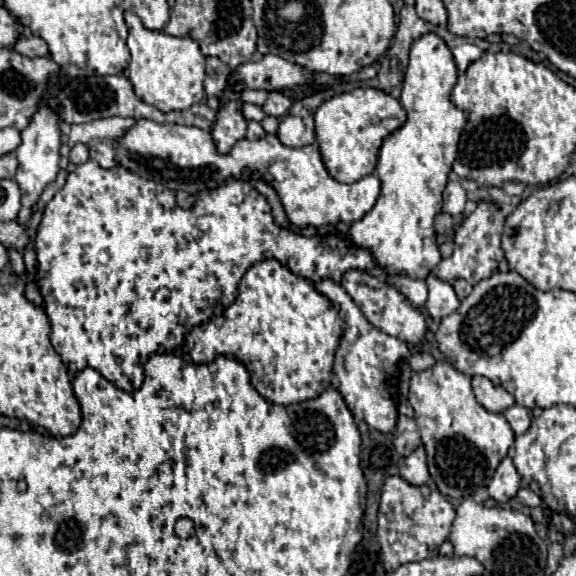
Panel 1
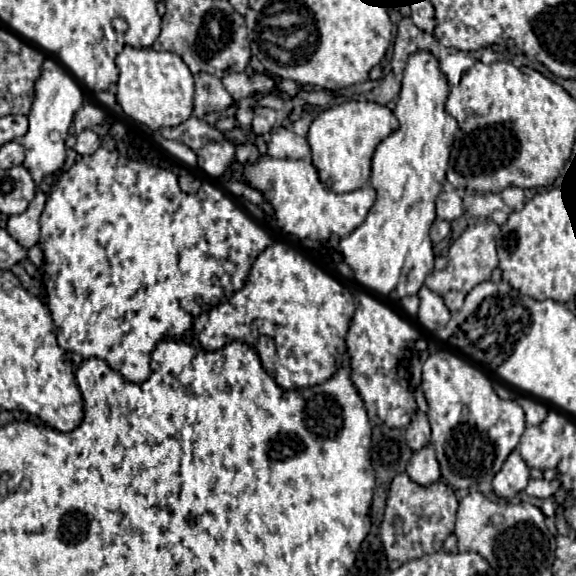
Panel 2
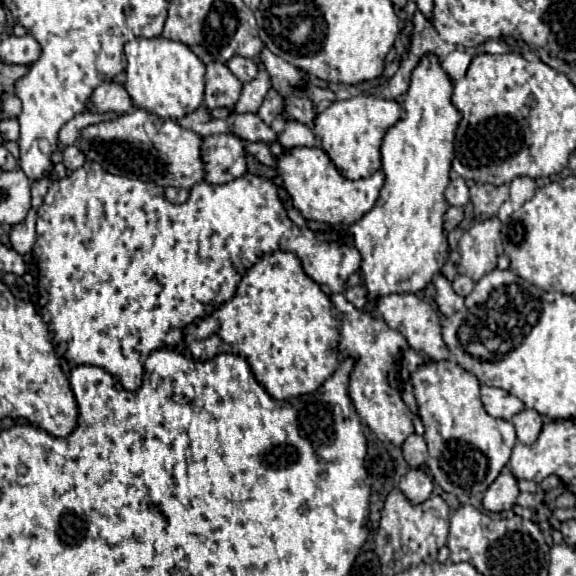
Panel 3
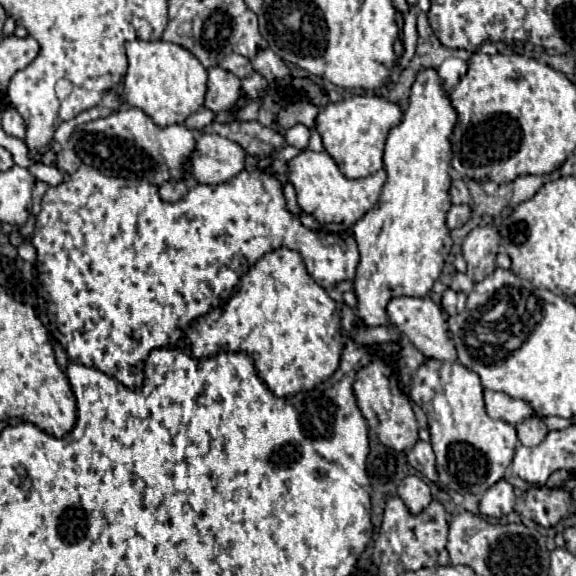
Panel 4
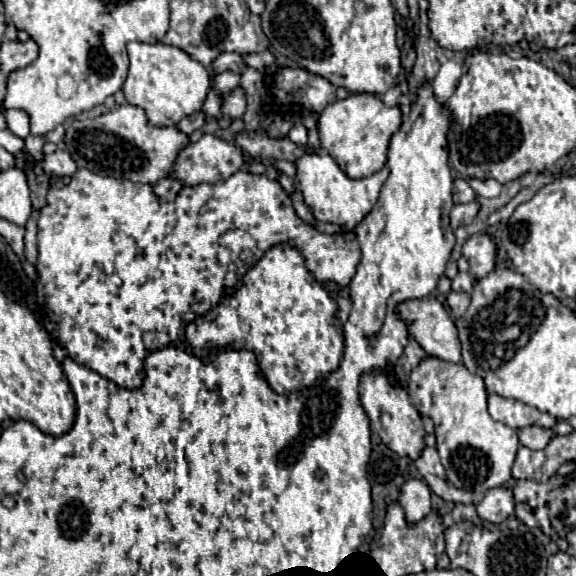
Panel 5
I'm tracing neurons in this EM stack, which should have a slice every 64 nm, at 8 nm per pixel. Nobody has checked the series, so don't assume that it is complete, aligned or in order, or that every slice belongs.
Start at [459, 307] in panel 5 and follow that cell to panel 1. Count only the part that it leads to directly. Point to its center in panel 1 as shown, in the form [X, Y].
[442, 301]

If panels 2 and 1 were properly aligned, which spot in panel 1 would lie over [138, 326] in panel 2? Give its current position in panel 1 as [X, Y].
[131, 335]

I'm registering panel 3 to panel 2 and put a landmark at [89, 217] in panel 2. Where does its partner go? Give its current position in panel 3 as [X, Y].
[82, 227]

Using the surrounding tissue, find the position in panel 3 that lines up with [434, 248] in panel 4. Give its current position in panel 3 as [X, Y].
[434, 248]

